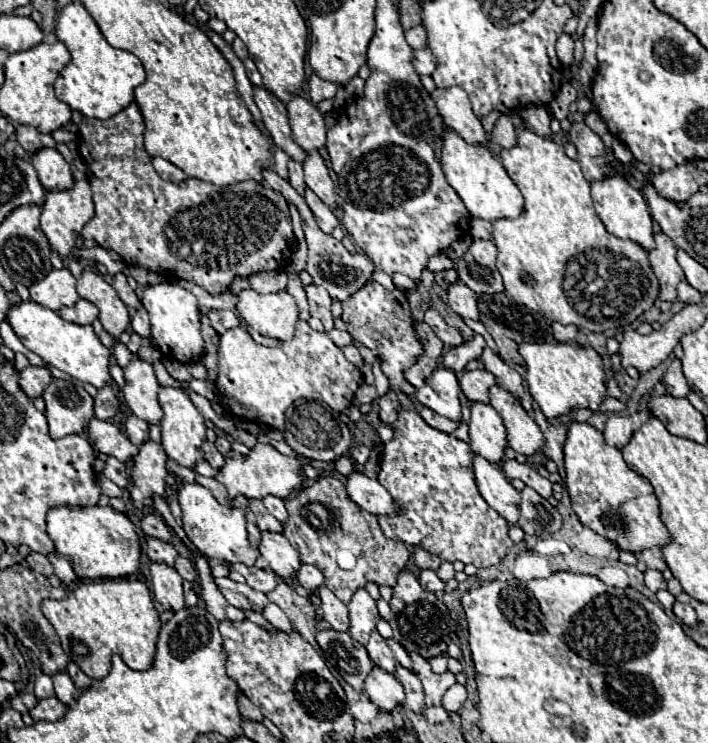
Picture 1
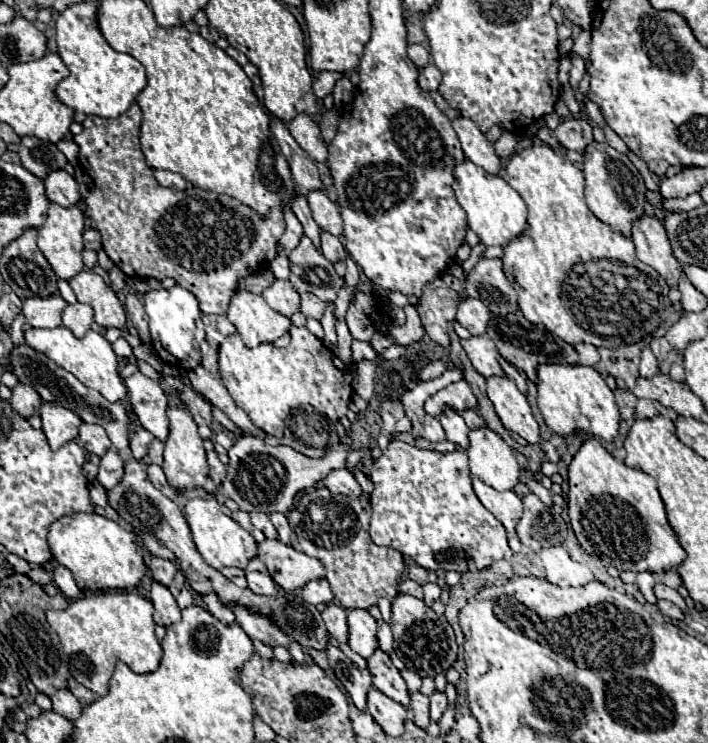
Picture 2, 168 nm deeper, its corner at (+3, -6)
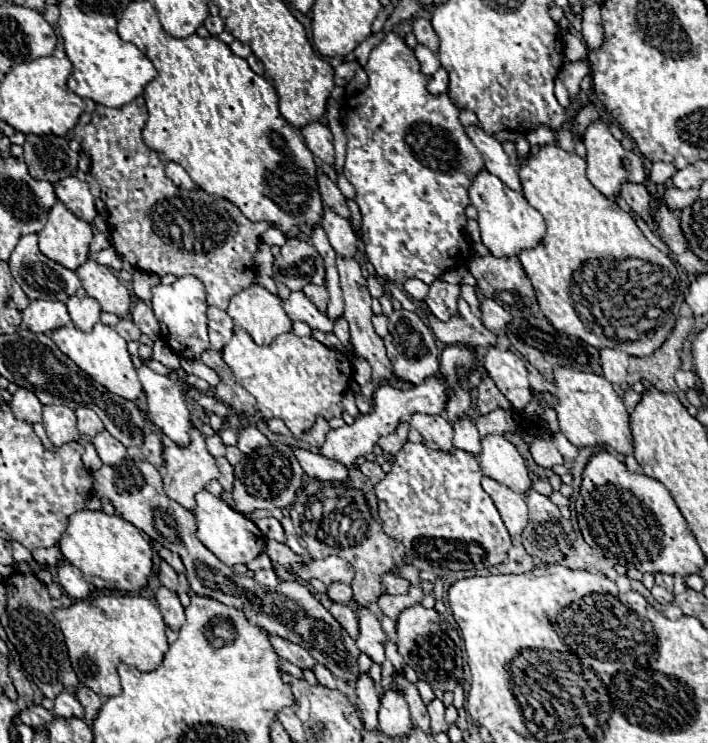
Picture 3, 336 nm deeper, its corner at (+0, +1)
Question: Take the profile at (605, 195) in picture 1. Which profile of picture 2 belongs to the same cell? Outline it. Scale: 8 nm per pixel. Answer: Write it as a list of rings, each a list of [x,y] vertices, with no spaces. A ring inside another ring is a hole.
[[[592,141],[584,151],[582,171],[586,177],[586,203],[590,211],[604,223],[610,223],[616,231],[630,235],[630,219],[634,219],[638,211],[644,211],[646,203],[646,185],[634,163],[608,143]]]

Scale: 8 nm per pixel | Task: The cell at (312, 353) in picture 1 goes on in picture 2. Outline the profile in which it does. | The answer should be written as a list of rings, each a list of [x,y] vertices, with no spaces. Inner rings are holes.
[[[292,327],[290,333],[292,339],[288,347],[262,343],[256,349],[248,349],[240,335],[234,333],[228,335],[218,349],[220,375],[230,397],[248,413],[254,427],[276,437],[284,435],[284,421],[292,409],[312,405],[332,423],[338,423],[348,413],[352,397],[350,369],[306,327]]]

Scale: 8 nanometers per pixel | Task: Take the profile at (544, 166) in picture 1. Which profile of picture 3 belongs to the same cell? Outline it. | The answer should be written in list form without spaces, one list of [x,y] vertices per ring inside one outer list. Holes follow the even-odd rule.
[[[543,144],[535,154],[531,154],[525,164],[519,168],[519,178],[521,178],[521,186],[523,186],[523,196],[527,198],[527,202],[539,210],[543,216],[545,216],[545,224],[547,224],[547,232],[541,240],[541,244],[537,244],[535,248],[529,248],[529,250],[523,250],[519,254],[519,262],[527,274],[527,278],[531,280],[533,284],[533,290],[535,290],[535,296],[537,296],[537,304],[539,304],[539,310],[543,312],[543,316],[561,332],[565,334],[571,334],[571,336],[577,336],[581,338],[583,342],[595,346],[595,348],[617,348],[621,352],[627,352],[631,356],[649,356],[655,348],[659,348],[663,344],[663,340],[669,336],[677,316],[679,316],[679,304],[681,304],[681,292],[679,292],[679,274],[677,274],[677,268],[675,264],[663,254],[659,252],[645,236],[643,232],[639,230],[639,226],[635,224],[635,220],[631,218],[629,212],[621,210],[615,202],[607,200],[605,196],[601,196],[593,184],[587,180],[585,176],[585,170],[587,170],[587,162],[583,158],[579,158],[577,154],[571,154],[571,152],[565,152],[561,150],[557,144]]]

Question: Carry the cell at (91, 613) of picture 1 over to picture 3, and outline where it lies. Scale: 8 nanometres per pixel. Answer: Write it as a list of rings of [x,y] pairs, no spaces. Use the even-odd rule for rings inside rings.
[[[103,594],[75,600],[69,608],[55,608],[53,614],[59,620],[79,682],[87,684],[99,696],[115,696],[121,692],[117,676],[119,662],[127,662],[139,670],[153,670],[161,664],[169,648],[165,636],[167,626],[157,604],[137,594]]]

